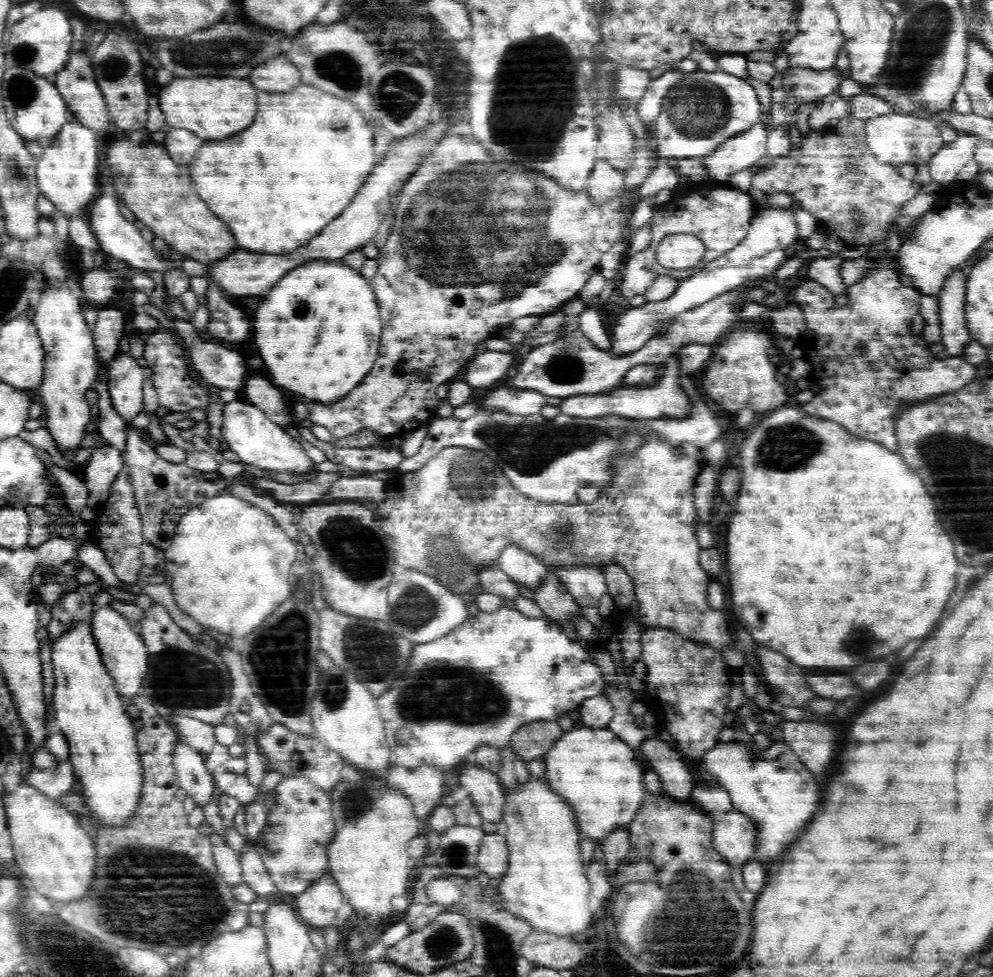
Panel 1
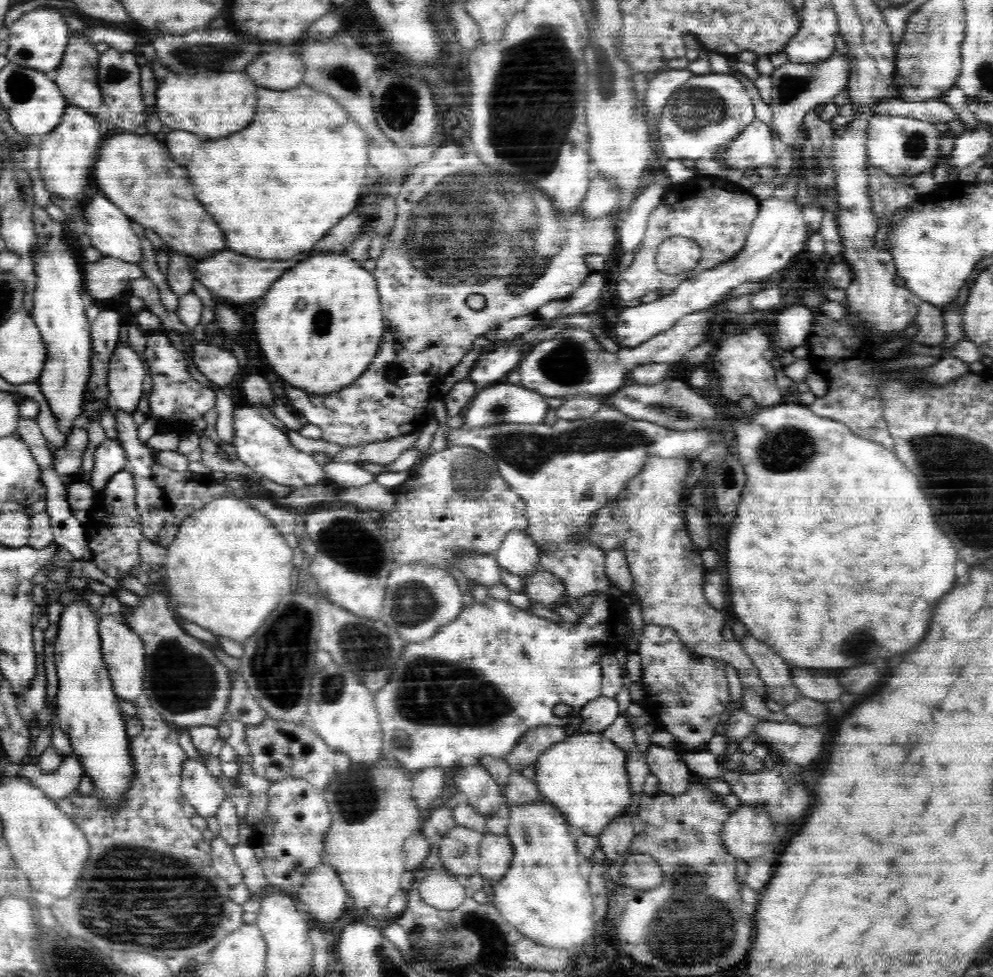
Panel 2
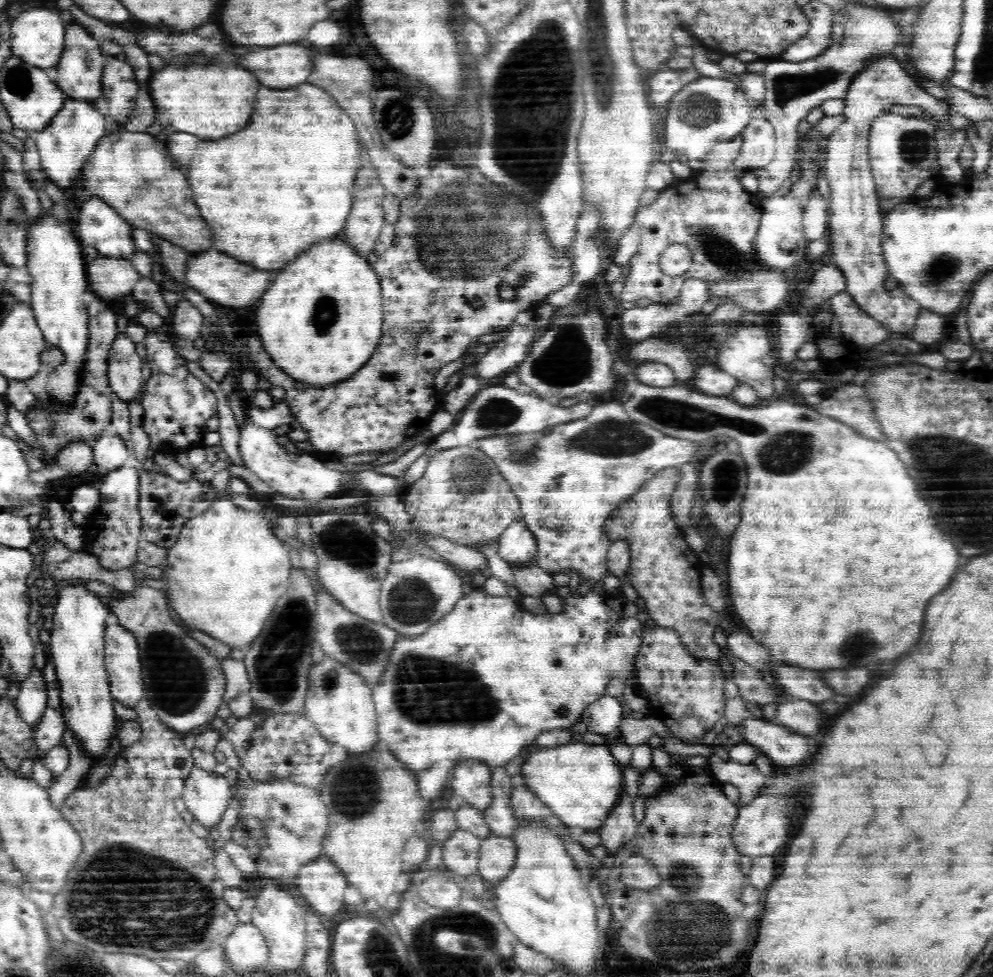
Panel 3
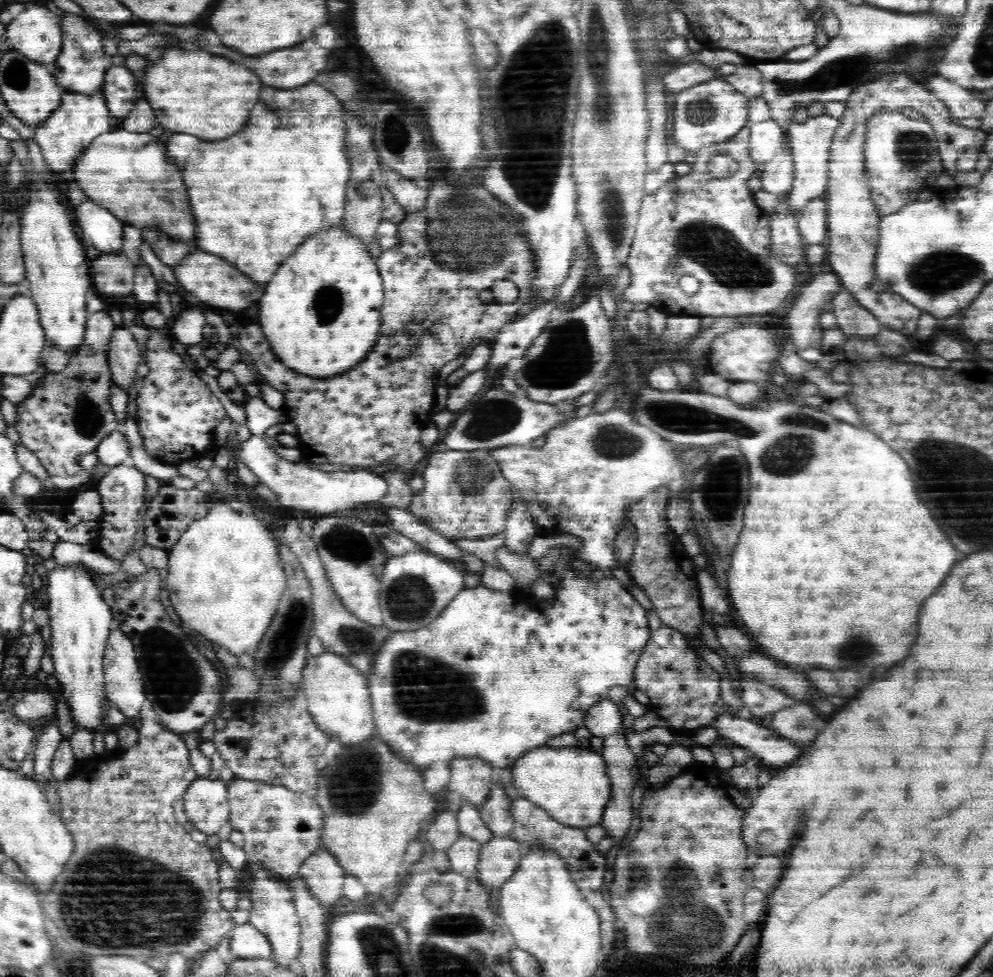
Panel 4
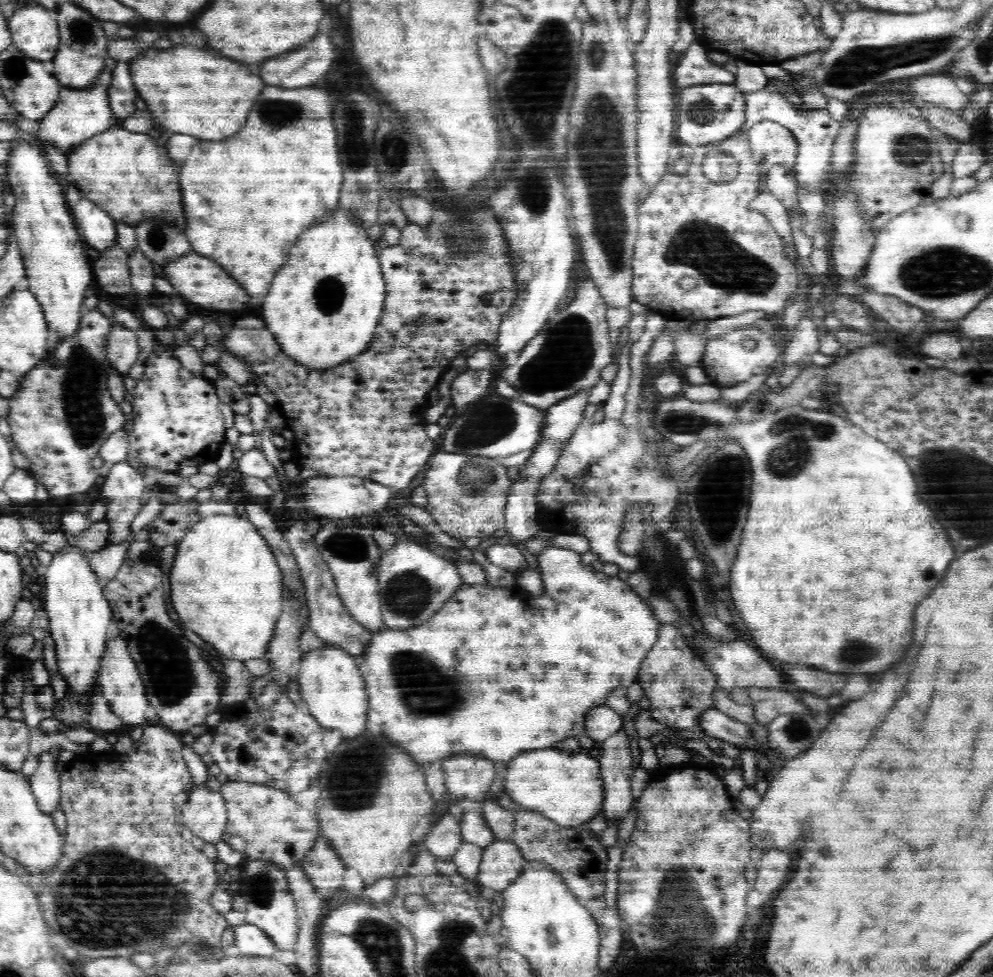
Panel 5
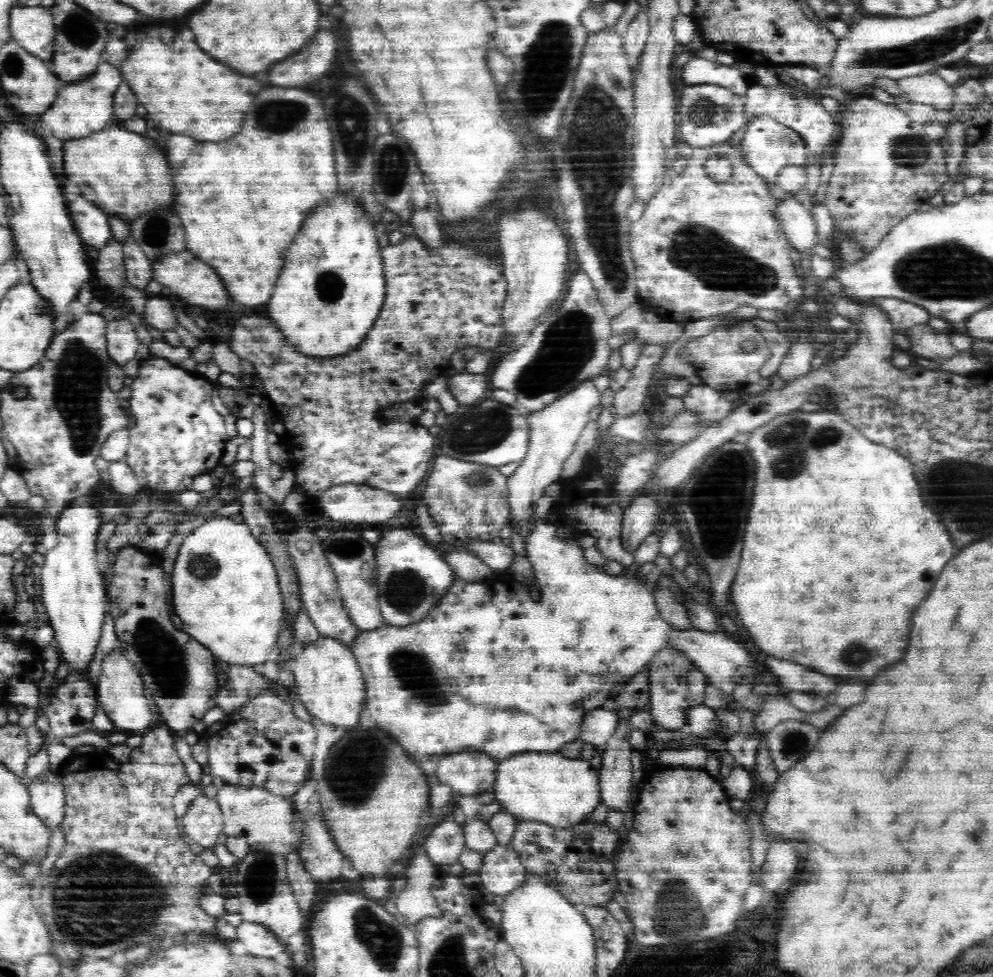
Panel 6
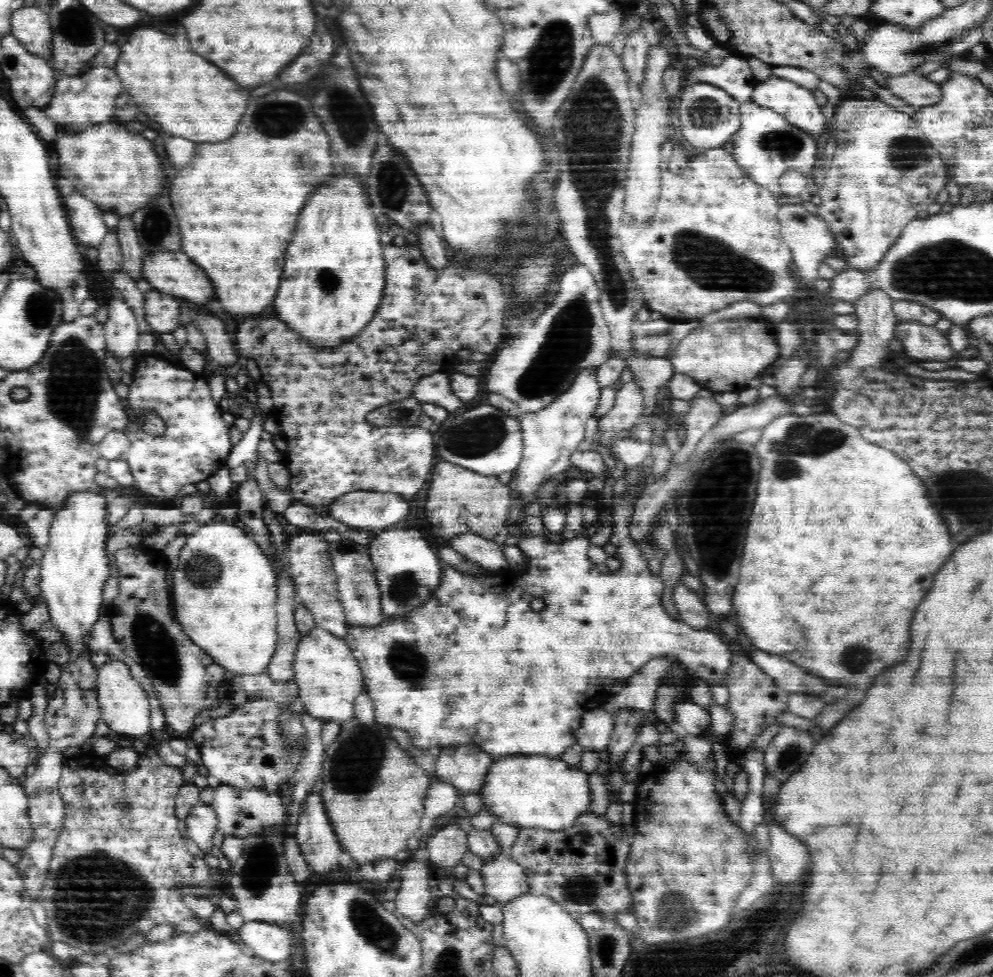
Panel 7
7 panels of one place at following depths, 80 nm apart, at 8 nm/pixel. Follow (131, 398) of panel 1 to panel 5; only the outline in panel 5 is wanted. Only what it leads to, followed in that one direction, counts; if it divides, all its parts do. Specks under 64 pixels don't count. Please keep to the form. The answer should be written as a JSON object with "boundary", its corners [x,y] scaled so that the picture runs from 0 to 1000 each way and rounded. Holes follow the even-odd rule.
{"boundary":[[[115,332],[108,344],[108,365],[114,379],[127,387],[133,374],[139,368],[139,344],[127,334]]]}

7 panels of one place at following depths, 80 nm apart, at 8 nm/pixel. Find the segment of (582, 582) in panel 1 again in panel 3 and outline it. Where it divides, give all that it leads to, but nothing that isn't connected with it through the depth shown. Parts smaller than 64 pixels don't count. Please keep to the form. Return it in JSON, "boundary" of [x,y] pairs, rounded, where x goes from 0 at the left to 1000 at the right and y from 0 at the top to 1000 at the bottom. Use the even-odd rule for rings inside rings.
{"boundary":[[[622,408],[614,411],[603,409],[593,426],[557,435],[555,440],[481,447],[478,454],[498,473],[524,513],[526,534],[530,535],[542,556],[539,577],[554,588],[580,583],[592,594],[604,594],[613,585],[611,569],[616,555],[605,542],[609,530],[640,505],[640,495],[645,495],[657,479],[687,477],[699,467],[701,459],[705,459],[701,450],[673,446],[656,435],[636,430]]]}

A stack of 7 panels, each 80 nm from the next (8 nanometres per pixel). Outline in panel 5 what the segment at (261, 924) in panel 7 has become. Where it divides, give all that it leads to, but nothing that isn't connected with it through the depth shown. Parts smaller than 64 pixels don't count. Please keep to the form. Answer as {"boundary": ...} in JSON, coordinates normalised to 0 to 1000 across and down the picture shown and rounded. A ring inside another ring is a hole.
{"boundary":[[[248,944],[235,948],[235,953],[238,954],[242,974],[248,979],[275,980],[276,975],[280,974],[280,969],[276,967],[274,961],[258,947]]]}

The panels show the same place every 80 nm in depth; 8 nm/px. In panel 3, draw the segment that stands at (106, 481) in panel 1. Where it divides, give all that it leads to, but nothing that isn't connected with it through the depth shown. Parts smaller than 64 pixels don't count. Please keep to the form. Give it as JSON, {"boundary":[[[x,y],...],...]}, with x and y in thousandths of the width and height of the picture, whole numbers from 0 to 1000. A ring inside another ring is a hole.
{"boundary":[[[121,445],[103,446],[96,450],[94,468],[97,477],[114,482],[126,477],[127,471],[133,469],[133,462]]]}

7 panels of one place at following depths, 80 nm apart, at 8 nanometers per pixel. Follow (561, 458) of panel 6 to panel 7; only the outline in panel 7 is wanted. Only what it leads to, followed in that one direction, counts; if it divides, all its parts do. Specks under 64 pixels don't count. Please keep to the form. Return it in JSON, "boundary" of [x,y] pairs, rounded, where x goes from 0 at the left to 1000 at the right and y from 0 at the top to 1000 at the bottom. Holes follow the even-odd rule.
{"boundary":[[[588,380],[574,396],[571,397],[563,406],[558,408],[550,418],[542,420],[542,422],[534,422],[526,424],[524,434],[527,441],[527,466],[524,475],[521,477],[522,483],[512,494],[514,502],[519,502],[520,507],[524,509],[526,516],[538,514],[540,505],[547,497],[548,493],[557,490],[561,485],[571,482],[577,475],[574,473],[576,465],[582,461],[584,452],[588,450],[588,438],[590,438],[590,430],[597,426],[598,420],[602,416],[604,409],[605,397],[600,387],[600,380]]]}

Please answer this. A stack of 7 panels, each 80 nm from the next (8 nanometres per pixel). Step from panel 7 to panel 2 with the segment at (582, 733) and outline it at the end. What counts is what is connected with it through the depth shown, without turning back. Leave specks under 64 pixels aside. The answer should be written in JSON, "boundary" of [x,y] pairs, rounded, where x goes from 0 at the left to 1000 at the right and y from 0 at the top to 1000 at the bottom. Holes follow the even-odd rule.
{"boundary":[[[604,712],[588,722],[584,733],[593,749],[604,749],[618,741],[622,735],[622,719],[619,714]]]}

